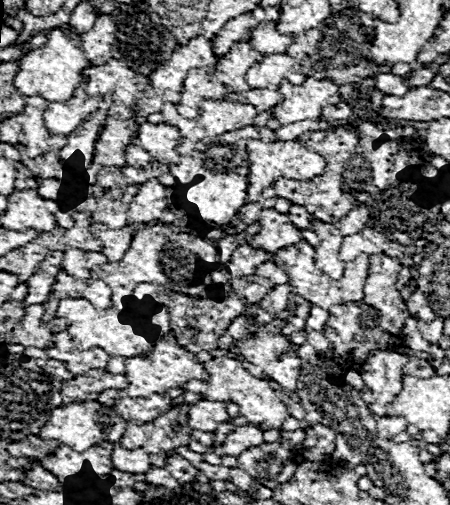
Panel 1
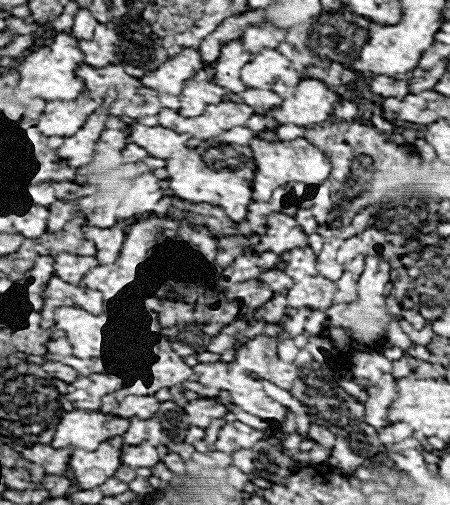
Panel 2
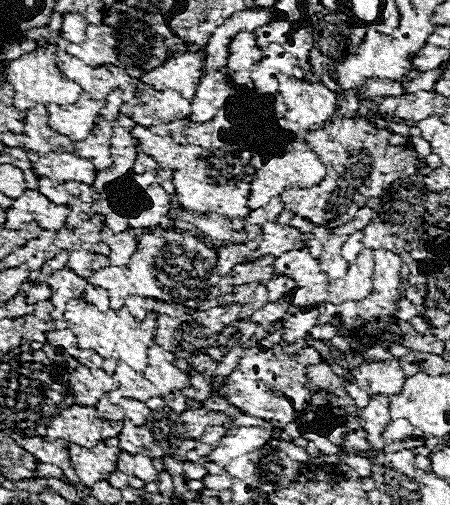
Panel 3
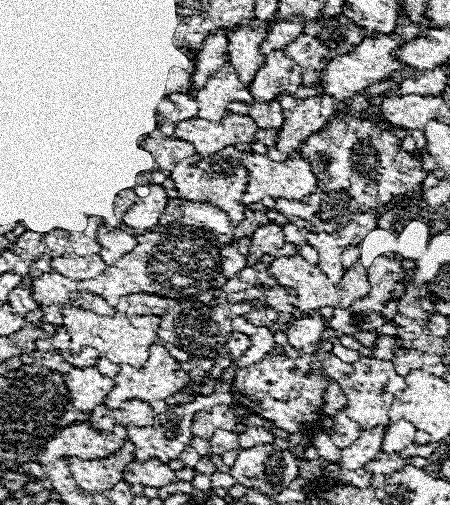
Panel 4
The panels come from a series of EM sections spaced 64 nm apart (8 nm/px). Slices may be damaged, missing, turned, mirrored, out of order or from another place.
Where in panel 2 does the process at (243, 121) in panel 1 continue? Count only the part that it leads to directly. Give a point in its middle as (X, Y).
(221, 116)

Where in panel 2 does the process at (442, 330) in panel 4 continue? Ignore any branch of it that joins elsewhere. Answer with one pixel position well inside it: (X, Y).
(410, 312)

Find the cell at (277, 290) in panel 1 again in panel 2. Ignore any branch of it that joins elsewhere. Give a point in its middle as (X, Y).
(275, 310)

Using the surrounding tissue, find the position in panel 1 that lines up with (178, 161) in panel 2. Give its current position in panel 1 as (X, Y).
(181, 168)

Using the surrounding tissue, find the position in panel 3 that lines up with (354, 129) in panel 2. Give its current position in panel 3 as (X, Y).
(352, 127)

